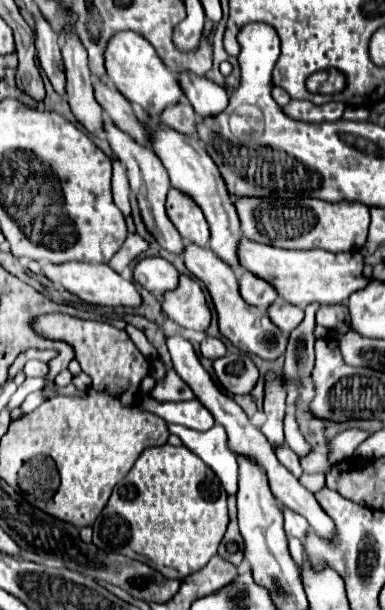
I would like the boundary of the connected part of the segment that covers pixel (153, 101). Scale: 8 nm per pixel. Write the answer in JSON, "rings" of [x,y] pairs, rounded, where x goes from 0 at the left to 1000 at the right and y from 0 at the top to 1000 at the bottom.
{"rings":[[[319,49],[294,56],[273,79],[273,115],[283,131],[299,138],[299,144],[345,170],[366,174],[387,190],[413,190],[418,180],[434,174],[449,174],[465,161],[475,161],[470,141],[460,125],[418,102],[403,79],[387,66],[361,59],[356,52]]]}

